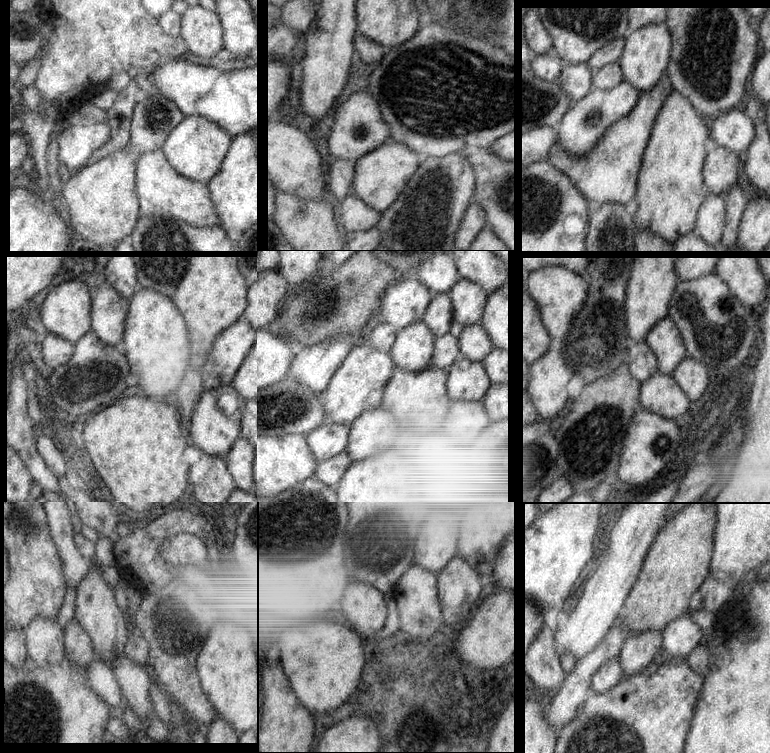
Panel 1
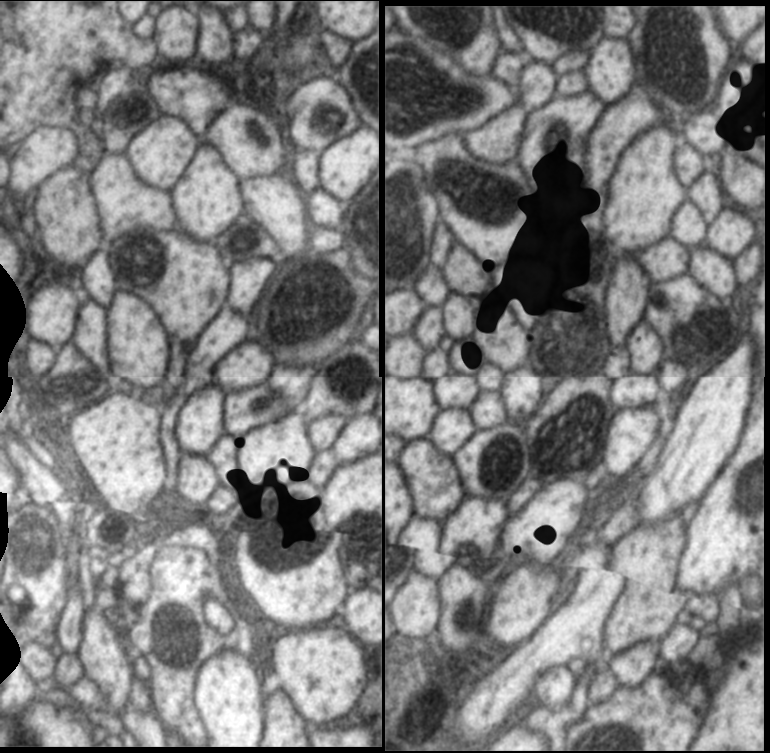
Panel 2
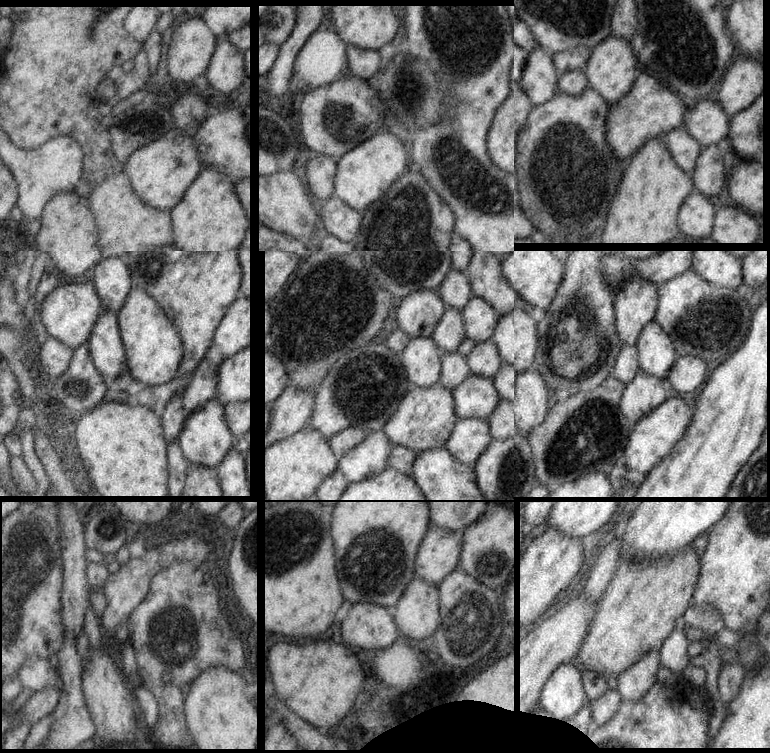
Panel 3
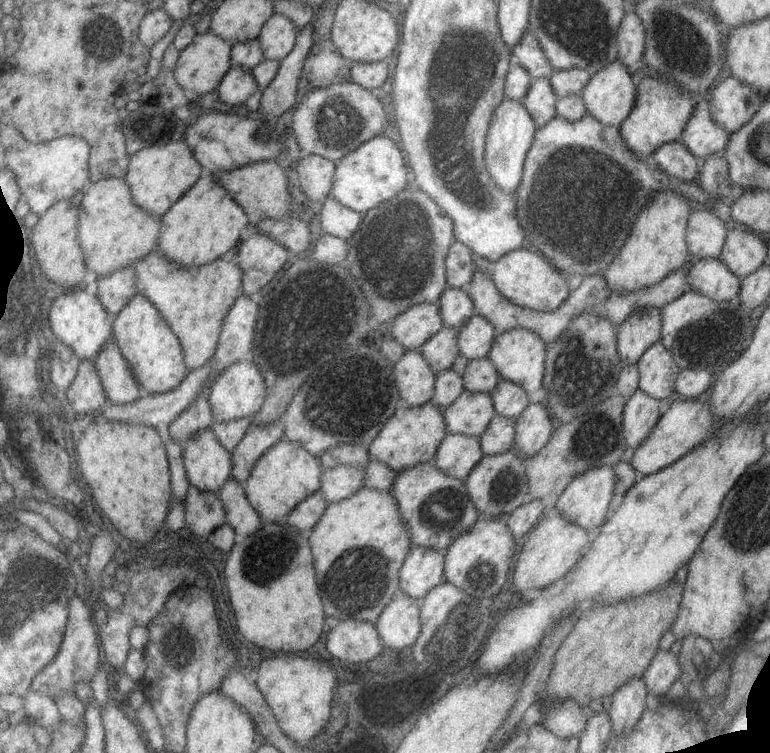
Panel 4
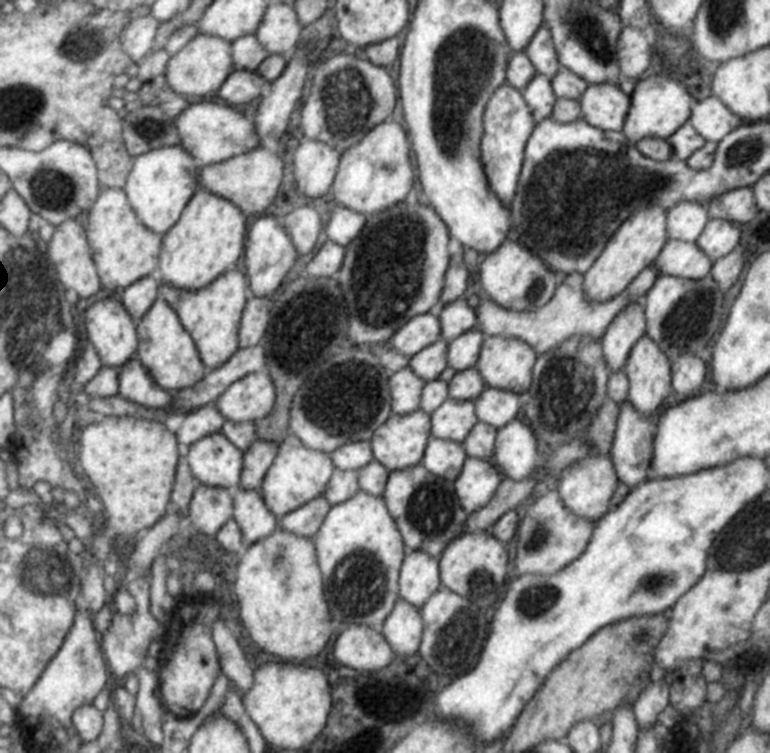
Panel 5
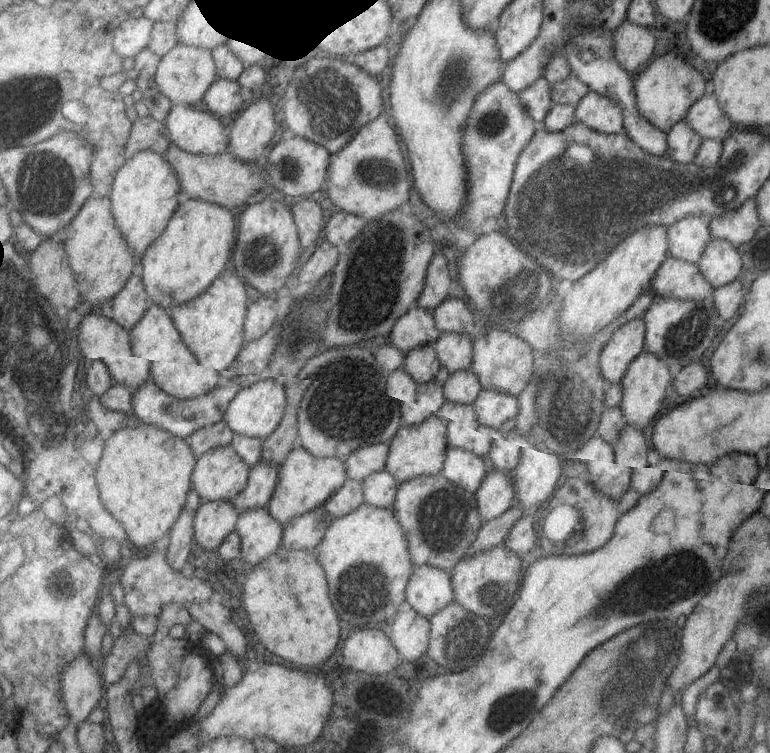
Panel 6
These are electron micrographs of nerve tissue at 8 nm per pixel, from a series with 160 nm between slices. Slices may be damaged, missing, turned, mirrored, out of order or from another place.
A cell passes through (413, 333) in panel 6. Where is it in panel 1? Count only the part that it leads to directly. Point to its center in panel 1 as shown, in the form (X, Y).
(404, 303)

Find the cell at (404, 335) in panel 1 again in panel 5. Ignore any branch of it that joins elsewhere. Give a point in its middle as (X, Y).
(406, 388)

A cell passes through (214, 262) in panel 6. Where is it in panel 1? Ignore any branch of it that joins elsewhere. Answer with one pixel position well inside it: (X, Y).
(240, 193)

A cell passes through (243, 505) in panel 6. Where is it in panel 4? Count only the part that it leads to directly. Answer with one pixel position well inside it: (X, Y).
(258, 439)

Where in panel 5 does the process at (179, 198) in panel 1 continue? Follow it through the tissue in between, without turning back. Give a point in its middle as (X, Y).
(123, 250)

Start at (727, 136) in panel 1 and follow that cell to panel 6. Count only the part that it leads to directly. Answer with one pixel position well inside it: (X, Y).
(682, 143)

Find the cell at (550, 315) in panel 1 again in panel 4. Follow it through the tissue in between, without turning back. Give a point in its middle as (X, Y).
(527, 281)

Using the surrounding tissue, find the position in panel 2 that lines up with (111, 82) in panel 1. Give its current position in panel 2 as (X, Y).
(81, 80)

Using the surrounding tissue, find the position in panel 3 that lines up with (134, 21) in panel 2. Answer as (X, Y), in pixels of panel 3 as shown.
(144, 29)

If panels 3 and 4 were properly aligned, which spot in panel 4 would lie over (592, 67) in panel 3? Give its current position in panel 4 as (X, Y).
(594, 82)

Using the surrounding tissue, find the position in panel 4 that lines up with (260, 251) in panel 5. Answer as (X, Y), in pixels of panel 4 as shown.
(257, 247)

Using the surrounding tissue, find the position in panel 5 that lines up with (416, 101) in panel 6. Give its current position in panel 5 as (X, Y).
(428, 96)

